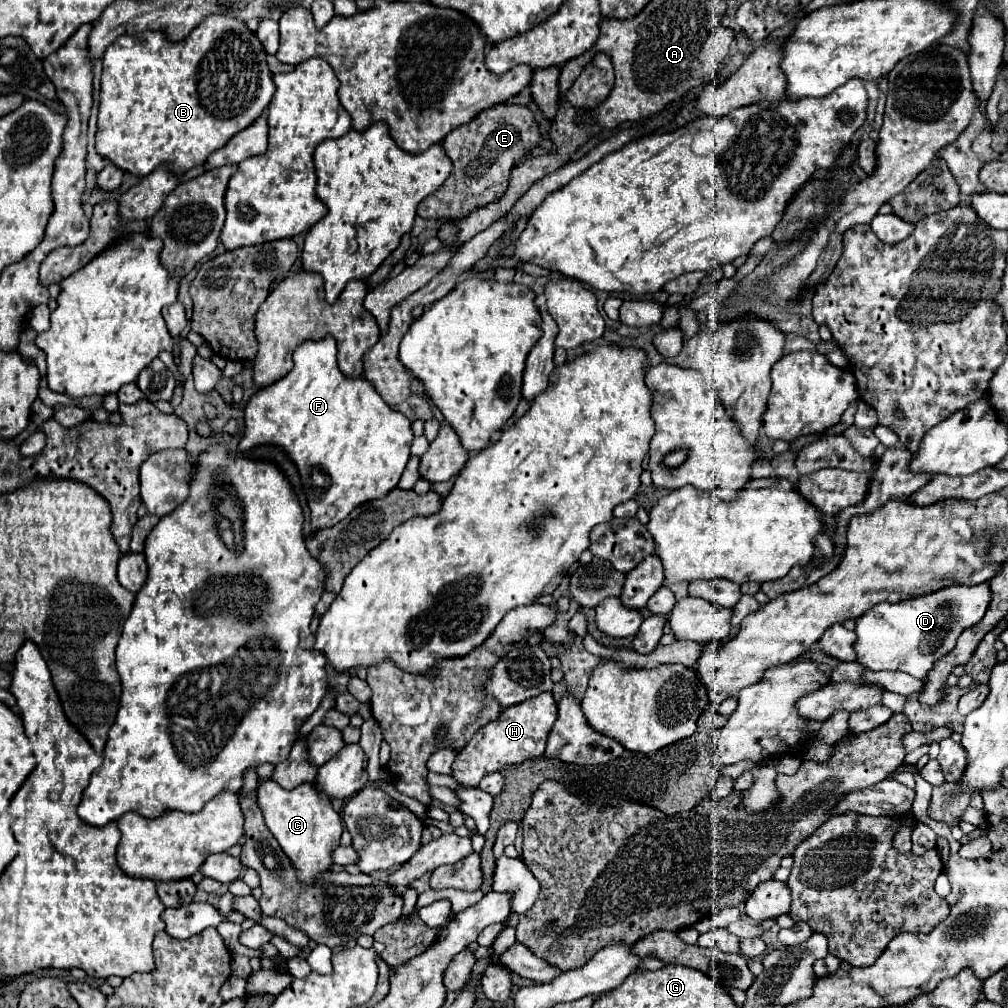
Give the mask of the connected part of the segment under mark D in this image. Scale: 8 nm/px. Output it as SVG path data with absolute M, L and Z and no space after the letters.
M981 583L981 585L971 585L971 587L953 585L953 587L943 589L943 593L935 591L935 593L913 597L913 599L899 601L899 603L879 603L857 619L857 627L855 627L857 661L871 671L903 671L917 679L923 679L927 677L933 663L955 647L959 631L973 627L983 617L989 601L991 601L991 589L987 583Z

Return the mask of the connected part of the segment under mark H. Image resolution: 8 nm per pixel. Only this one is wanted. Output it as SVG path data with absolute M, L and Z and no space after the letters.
M543 693L543 695L537 695L535 699L529 699L515 707L503 709L495 721L483 725L473 735L473 739L459 751L459 755L453 763L451 775L467 787L477 787L479 781L487 773L499 771L505 765L523 763L525 759L541 757L545 753L547 735L549 735L555 719L557 719L557 703L555 703L553 693Z

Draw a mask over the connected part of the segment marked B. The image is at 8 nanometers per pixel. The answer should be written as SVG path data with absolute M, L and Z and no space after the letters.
M207 15L207 19L203 19L203 23L199 27L195 27L189 33L189 37L179 43L171 43L167 37L163 37L163 31L141 31L139 35L123 35L123 37L115 39L115 43L111 43L111 47L107 47L107 51L103 55L101 105L99 105L99 119L97 119L97 145L95 145L99 155L113 161L119 169L129 171L139 177L149 175L161 163L165 163L177 175L183 175L191 167L203 163L215 149L223 147L235 133L249 127L263 113L263 109L269 105L269 101L275 93L275 83L273 83L273 73L269 71L265 57L267 57L267 53L263 51L263 43L259 43L257 33L249 31L243 21L239 21L235 17L227 17L227 15Z

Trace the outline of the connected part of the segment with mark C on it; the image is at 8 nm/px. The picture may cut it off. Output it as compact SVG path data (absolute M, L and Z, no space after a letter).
M265 779L257 787L257 803L263 811L265 825L271 829L285 855L297 867L299 881L311 883L321 871L329 869L331 851L339 845L343 825L339 813L331 805L331 799L323 799L323 795L315 791L315 781L295 787L295 791L283 791L279 783Z

